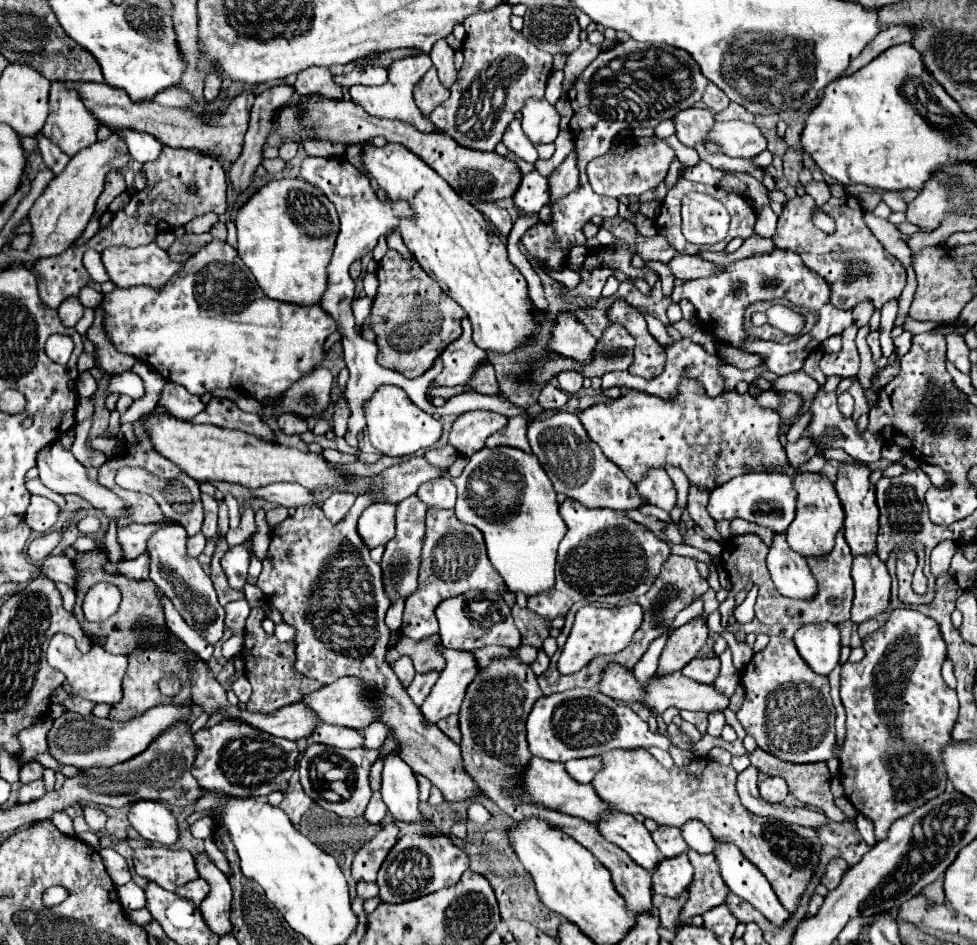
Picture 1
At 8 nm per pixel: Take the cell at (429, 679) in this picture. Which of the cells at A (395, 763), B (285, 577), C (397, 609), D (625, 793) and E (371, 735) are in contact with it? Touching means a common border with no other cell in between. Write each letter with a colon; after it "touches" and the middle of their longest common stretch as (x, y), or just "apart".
A: apart
B: touches (411, 698)
C: apart
D: apart
E: apart

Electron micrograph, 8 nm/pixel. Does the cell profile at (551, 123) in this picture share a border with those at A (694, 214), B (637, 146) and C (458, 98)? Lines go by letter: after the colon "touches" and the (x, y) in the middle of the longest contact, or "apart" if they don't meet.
A: apart
B: apart
C: touches (531, 98)

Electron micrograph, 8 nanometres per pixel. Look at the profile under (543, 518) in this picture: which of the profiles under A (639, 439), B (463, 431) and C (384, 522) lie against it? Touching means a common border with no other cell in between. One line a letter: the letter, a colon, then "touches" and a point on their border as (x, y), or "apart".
A: apart
B: touches (476, 452)
C: apart

